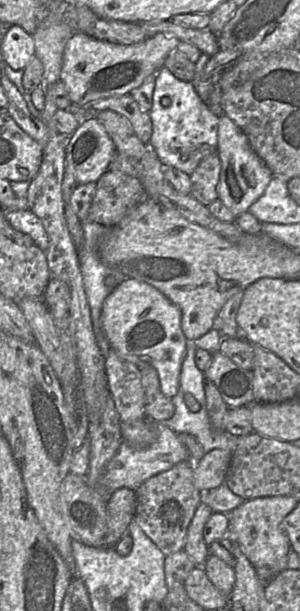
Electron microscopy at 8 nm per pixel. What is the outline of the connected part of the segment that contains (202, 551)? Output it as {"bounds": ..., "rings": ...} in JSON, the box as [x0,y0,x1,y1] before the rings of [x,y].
{"bounds":[183,503,213,567],"rings":[[[201,503],[188,527],[183,550],[198,567],[203,567],[209,556],[208,545],[204,541],[203,529],[213,511],[205,503]]]}

